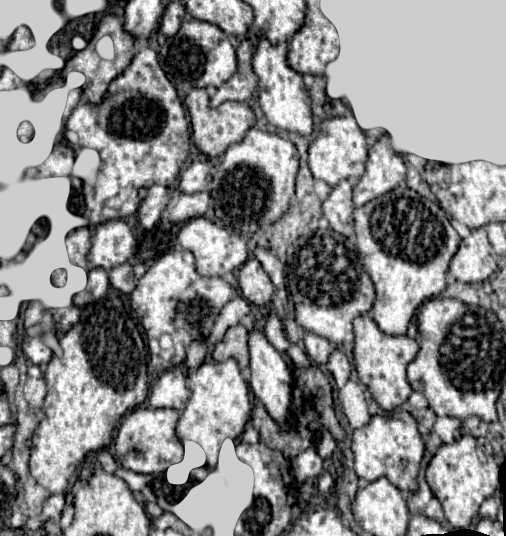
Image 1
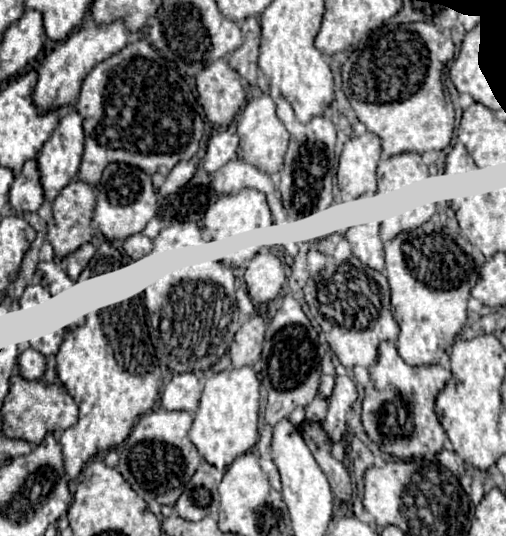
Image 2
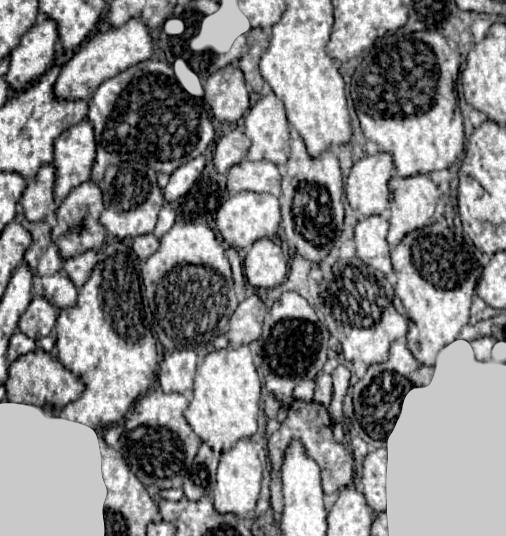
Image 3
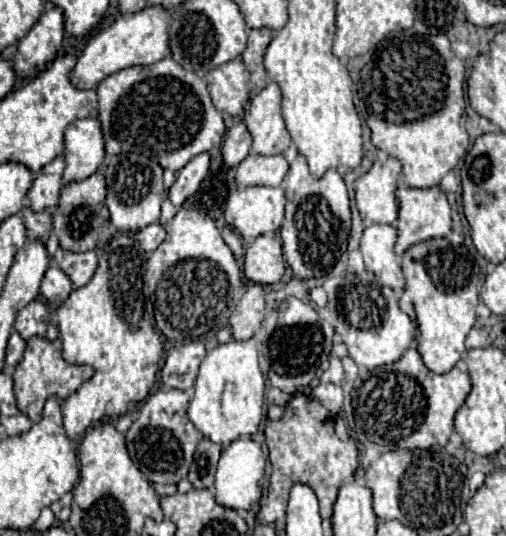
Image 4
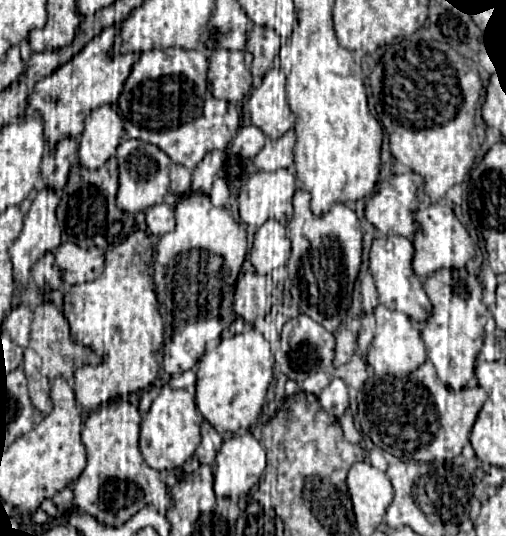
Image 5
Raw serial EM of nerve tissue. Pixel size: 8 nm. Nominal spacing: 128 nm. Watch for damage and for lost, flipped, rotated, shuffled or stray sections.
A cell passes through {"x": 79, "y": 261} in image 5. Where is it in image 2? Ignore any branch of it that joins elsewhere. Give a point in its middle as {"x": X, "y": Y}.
{"x": 75, "y": 264}

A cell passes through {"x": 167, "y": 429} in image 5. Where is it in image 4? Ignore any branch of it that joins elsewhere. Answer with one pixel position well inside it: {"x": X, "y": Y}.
{"x": 161, "y": 443}

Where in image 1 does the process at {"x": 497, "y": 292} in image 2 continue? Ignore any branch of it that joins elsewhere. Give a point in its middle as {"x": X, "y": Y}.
{"x": 475, "y": 261}

